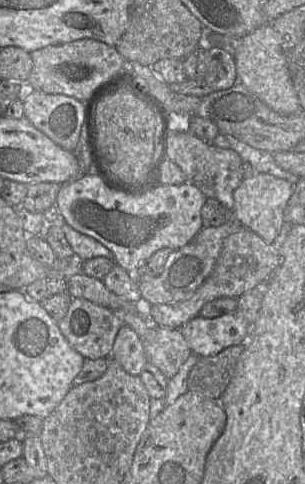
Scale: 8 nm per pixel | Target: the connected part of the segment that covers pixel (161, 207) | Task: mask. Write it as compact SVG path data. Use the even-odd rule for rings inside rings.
M94 174L77 176L62 187L56 204L63 221L77 232L91 237L107 247L114 255L114 262L129 274L135 274L138 266L162 248L178 250L187 245L204 228L201 209L207 197L190 183L159 185L138 196L129 196L114 190Z

